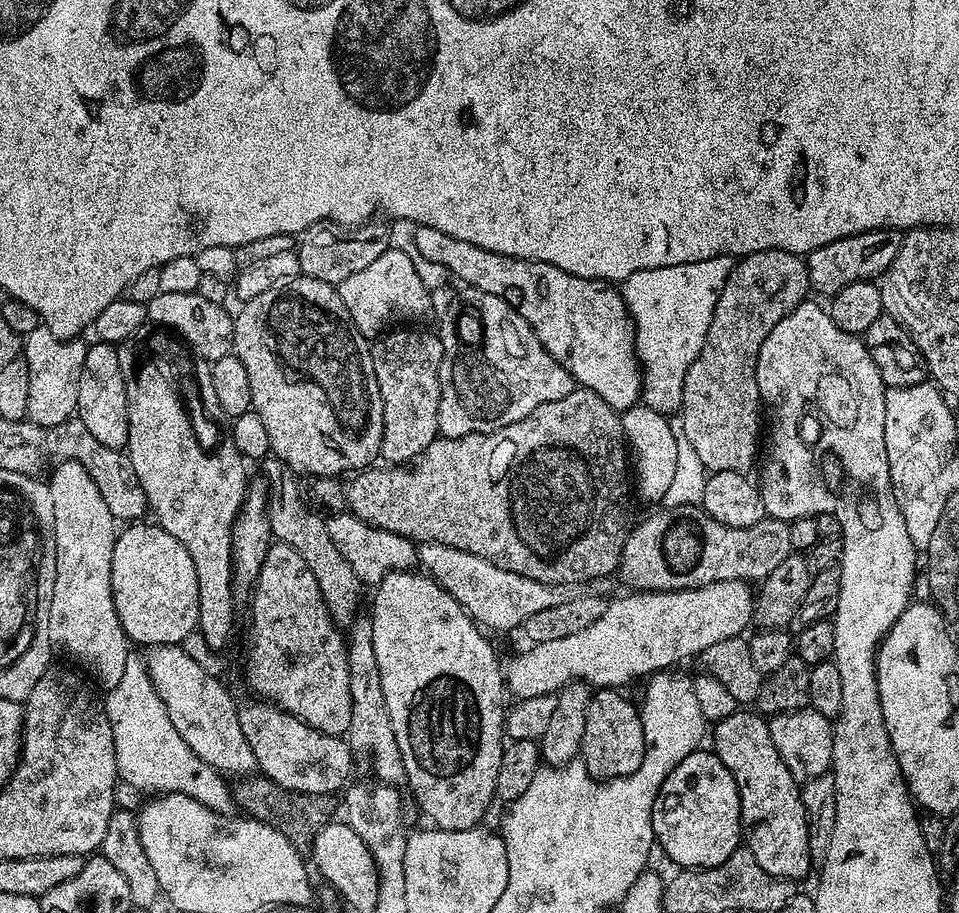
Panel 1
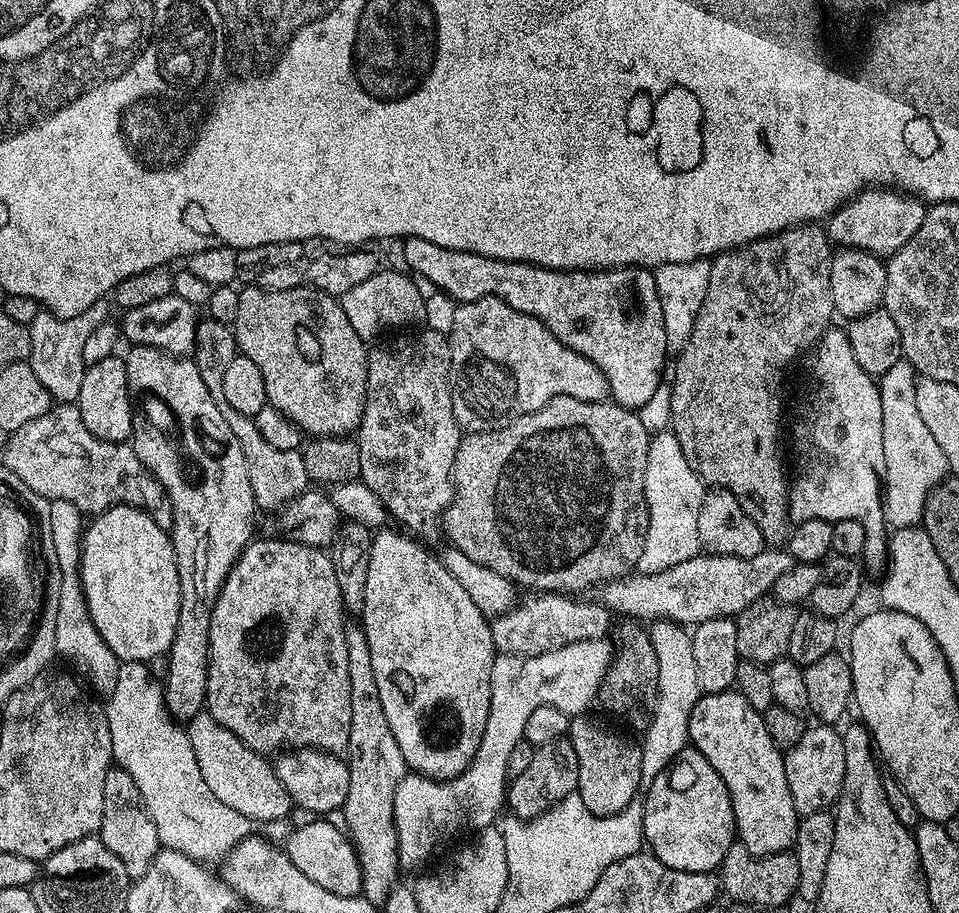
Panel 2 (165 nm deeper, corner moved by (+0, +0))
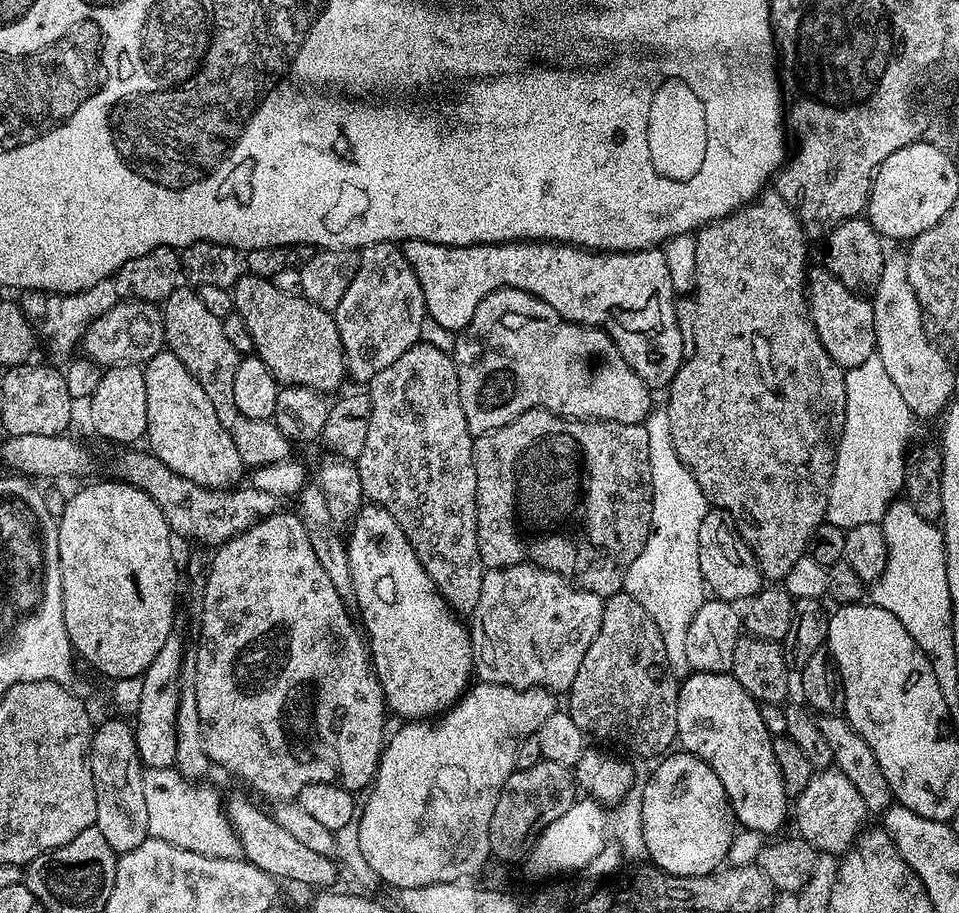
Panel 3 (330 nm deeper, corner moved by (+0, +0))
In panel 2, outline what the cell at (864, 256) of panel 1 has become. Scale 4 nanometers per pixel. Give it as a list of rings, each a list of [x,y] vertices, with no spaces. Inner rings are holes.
[[[869,186],[836,209],[826,221],[828,239],[840,248],[857,248],[881,258],[894,255],[922,226],[926,205],[902,192],[889,190],[884,186]]]

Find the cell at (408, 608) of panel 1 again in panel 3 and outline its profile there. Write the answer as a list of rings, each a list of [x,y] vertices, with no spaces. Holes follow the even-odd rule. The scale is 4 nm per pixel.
[[[371,502],[365,503],[347,529],[346,543],[350,578],[356,595],[355,607],[360,608],[359,619],[366,633],[372,669],[380,679],[387,711],[401,716],[399,719],[404,722],[424,722],[439,717],[468,691],[473,679],[474,649],[469,629],[464,629],[460,621],[463,619],[441,598],[430,574],[426,574],[422,562],[418,562],[414,546],[410,546],[406,534],[402,534],[402,526],[398,526],[386,510]]]

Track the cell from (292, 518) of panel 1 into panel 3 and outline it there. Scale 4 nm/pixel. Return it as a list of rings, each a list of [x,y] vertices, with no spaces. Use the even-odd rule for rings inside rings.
[[[181,286],[162,302],[164,313],[164,343],[167,351],[173,352],[190,370],[193,378],[202,386],[210,406],[214,406],[214,414],[218,414],[218,422],[234,438],[234,446],[238,446],[238,454],[249,469],[270,466],[274,462],[282,462],[293,455],[294,445],[278,430],[272,420],[255,420],[246,418],[242,410],[234,403],[234,370],[238,370],[242,356],[230,346],[226,334],[222,331],[222,320],[214,318],[210,310],[206,310],[199,291],[192,286]]]

